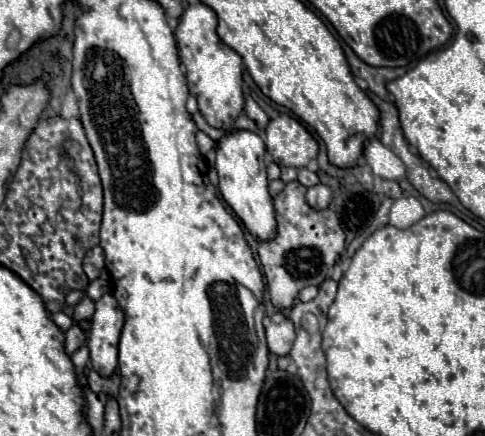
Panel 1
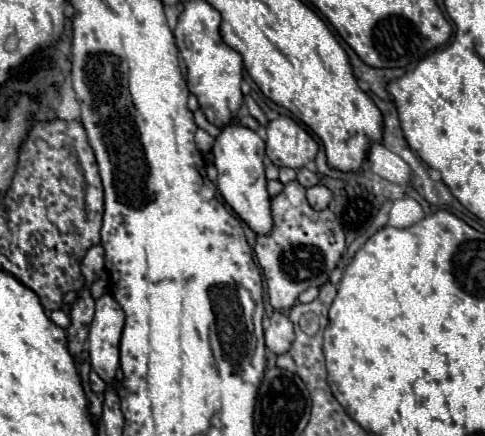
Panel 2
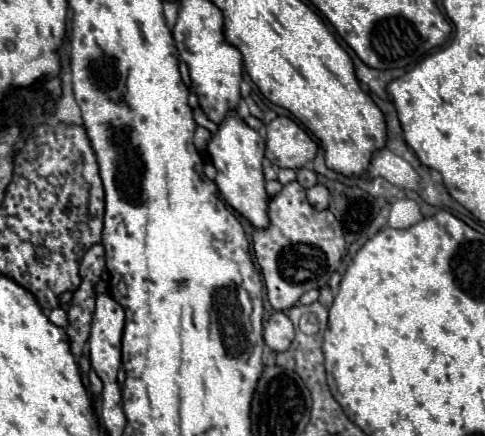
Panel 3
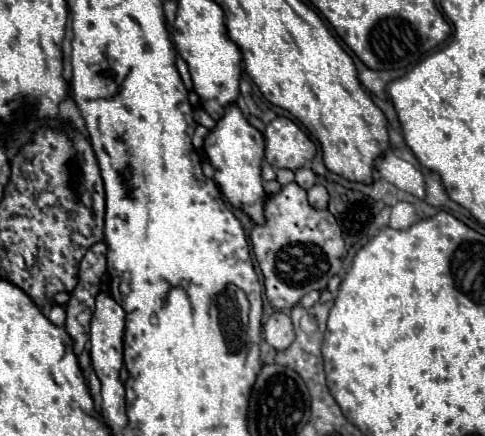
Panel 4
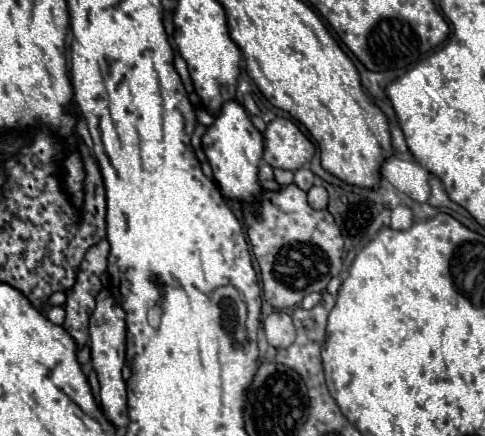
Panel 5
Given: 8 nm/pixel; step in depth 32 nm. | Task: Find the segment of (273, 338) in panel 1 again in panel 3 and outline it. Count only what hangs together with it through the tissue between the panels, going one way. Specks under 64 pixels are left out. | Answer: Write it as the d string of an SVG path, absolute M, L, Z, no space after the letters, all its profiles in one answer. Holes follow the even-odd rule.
M274 312L264 324L264 340L274 352L284 352L294 340L294 326L284 312Z

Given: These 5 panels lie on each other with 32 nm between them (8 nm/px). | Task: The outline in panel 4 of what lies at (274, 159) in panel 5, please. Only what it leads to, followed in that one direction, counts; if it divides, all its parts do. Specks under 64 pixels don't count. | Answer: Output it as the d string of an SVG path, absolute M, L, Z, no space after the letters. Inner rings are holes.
M274 118L266 126L266 160L276 168L298 170L316 156L316 144L290 118Z

